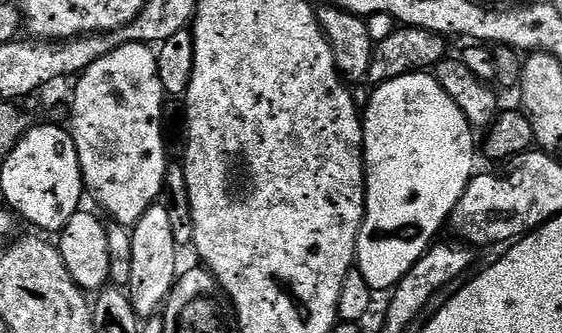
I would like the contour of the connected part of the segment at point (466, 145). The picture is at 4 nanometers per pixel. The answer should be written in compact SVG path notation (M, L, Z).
M418 73L416 75L404 75L398 79L388 79L386 83L374 86L372 88L373 96L369 99L369 104L363 107L363 126L365 128L365 220L361 222L361 232L357 238L357 258L355 260L356 270L363 273L363 277L367 281L367 285L373 288L374 292L388 292L396 287L398 281L406 275L411 269L411 265L415 265L415 261L419 261L419 257L423 257L426 251L433 246L437 235L441 231L441 226L450 222L455 205L459 201L459 197L463 197L463 193L467 189L470 179L475 174L473 168L473 135L474 128L470 127L465 121L465 114L457 108L455 101L451 101L451 97L447 97L447 93L443 93L443 89L439 85L439 81L432 74Z

